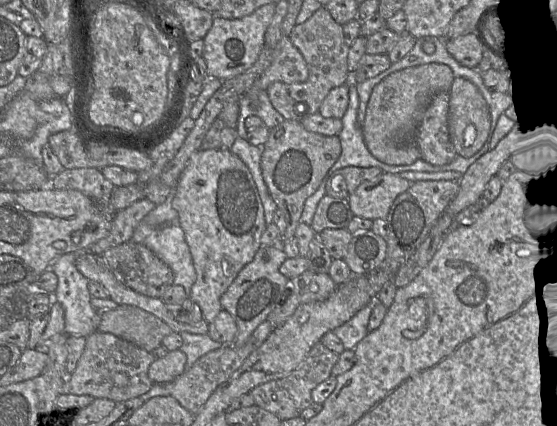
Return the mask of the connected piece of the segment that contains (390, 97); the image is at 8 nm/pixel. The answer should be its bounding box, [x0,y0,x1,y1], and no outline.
[362,63,454,165]

